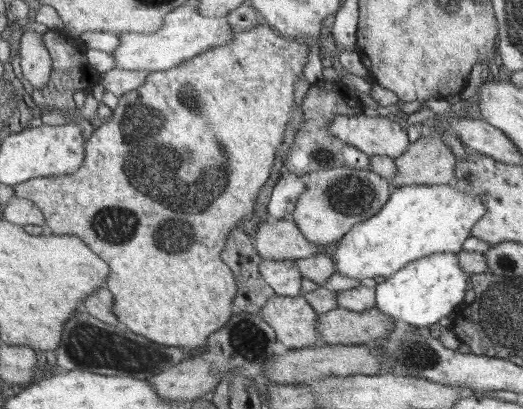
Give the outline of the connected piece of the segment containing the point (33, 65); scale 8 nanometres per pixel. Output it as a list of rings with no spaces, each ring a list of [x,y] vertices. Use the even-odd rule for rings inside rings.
[[[28,29],[21,36],[21,44],[19,49],[20,67],[22,75],[26,81],[32,83],[33,89],[41,89],[43,85],[48,83],[51,77],[52,58],[47,45],[43,43],[43,34],[34,29]]]

